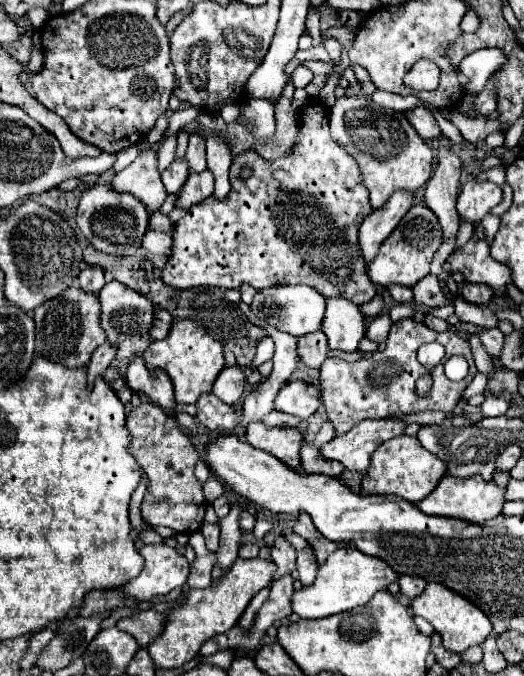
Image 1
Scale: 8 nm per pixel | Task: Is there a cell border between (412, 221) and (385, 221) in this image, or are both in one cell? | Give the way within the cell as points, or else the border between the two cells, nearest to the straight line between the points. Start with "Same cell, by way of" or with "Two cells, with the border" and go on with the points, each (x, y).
Two cells, with the border (367, 264), (370, 264), (376, 258), (382, 243), (401, 223), (402, 217), (406, 215), (413, 205)

